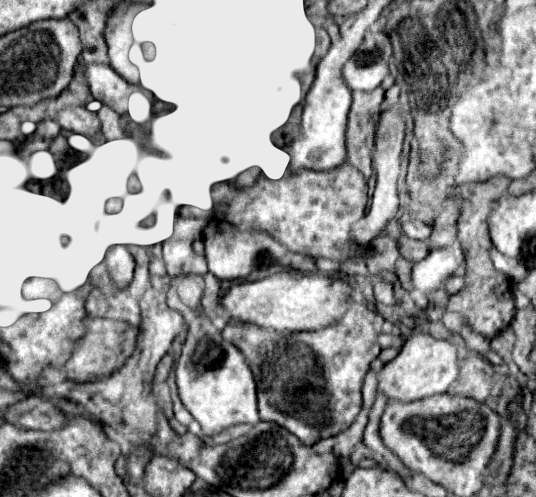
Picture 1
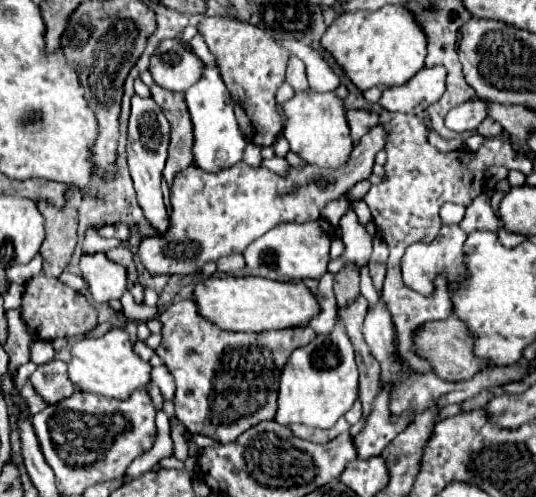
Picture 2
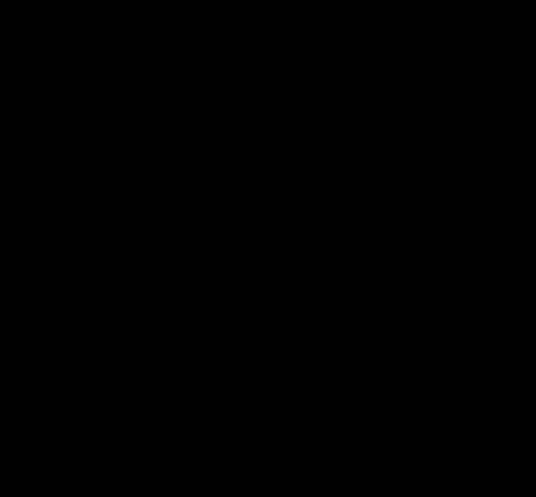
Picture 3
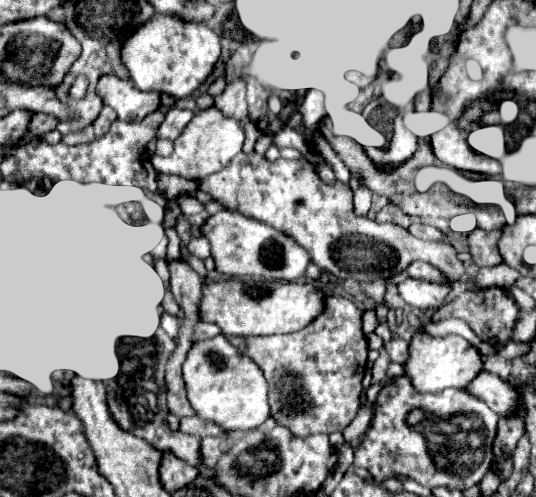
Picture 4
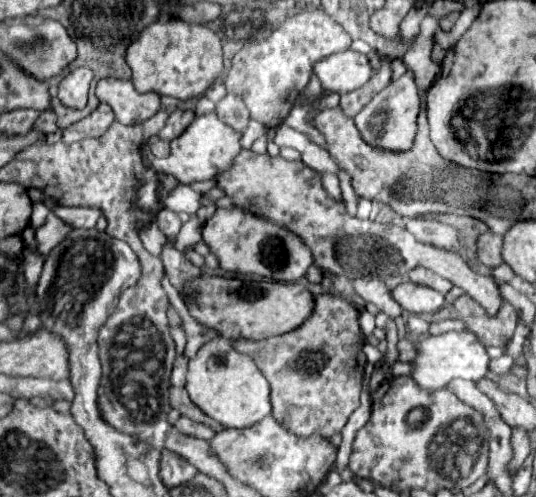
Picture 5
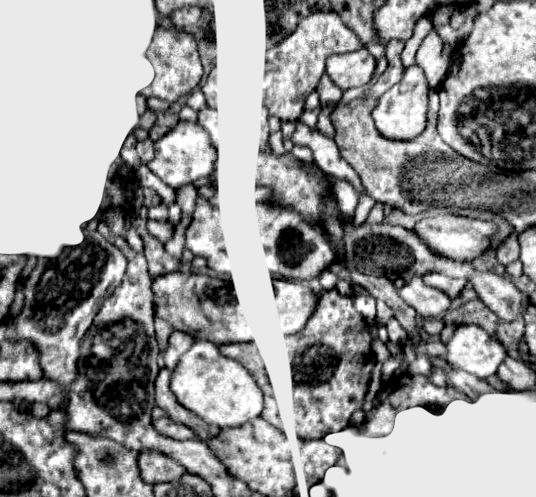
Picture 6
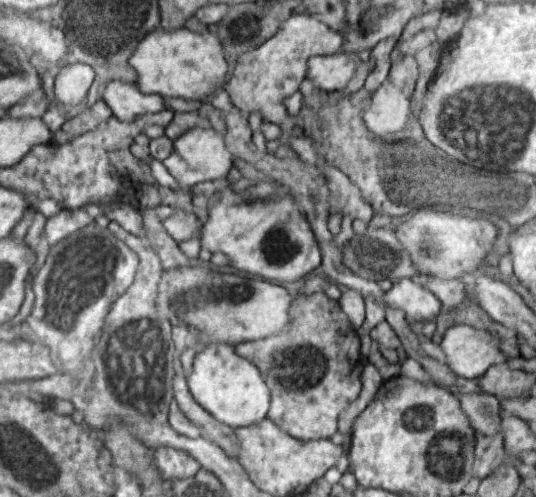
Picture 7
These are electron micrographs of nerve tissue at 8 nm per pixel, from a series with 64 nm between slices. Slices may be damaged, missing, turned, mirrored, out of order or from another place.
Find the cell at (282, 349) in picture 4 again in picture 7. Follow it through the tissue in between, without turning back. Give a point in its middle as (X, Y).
(312, 367)

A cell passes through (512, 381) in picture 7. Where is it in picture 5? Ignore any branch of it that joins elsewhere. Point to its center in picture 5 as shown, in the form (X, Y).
(503, 366)

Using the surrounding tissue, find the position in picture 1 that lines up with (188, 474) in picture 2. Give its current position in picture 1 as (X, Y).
(347, 474)

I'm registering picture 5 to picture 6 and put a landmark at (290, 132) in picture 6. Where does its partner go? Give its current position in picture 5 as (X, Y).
(274, 134)

